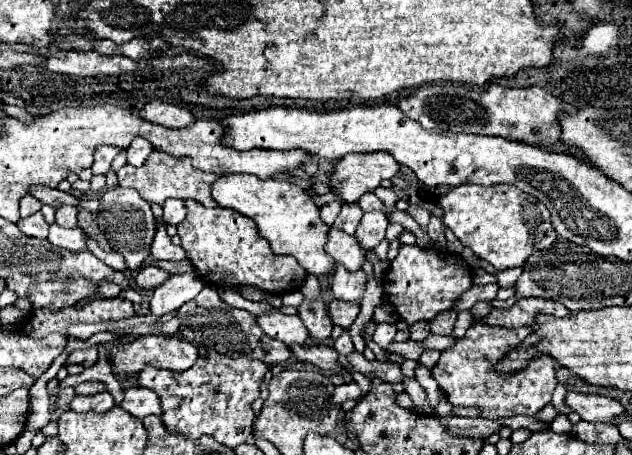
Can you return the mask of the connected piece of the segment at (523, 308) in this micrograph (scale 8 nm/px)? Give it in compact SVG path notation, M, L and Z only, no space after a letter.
M518 298L516 304L508 310L496 310L484 318L488 326L502 326L502 328L522 328L532 326L536 322L536 314L550 314L550 316L566 316L568 310L560 302L544 300L544 298Z

